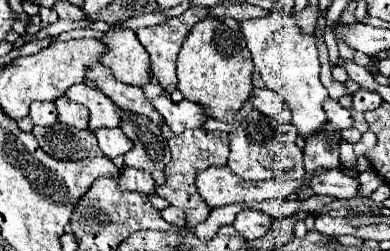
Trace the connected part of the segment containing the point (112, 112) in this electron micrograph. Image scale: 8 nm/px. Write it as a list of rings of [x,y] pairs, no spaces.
[[[84,82],[68,88],[66,96],[70,100],[76,100],[78,104],[88,106],[88,110],[90,110],[90,130],[118,128],[124,120],[122,114],[120,114],[120,108],[108,96],[104,96],[96,88],[86,86]]]

